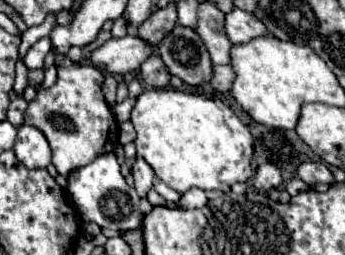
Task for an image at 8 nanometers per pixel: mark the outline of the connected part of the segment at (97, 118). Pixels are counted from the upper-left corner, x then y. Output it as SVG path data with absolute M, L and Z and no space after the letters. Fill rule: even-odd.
M58 56L58 78L50 88L38 88L36 98L28 102L24 110L24 124L38 128L50 148L52 164L60 176L68 176L72 170L86 166L96 156L112 152L118 146L118 124L102 96L104 76L94 66L74 66L70 58Z

